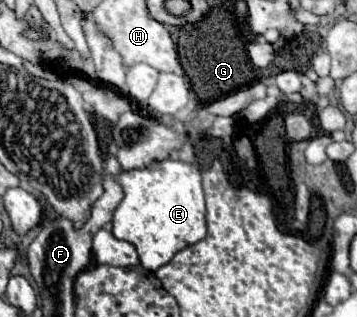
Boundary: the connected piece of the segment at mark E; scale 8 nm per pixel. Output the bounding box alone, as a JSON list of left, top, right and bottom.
[106,157,206,271]

